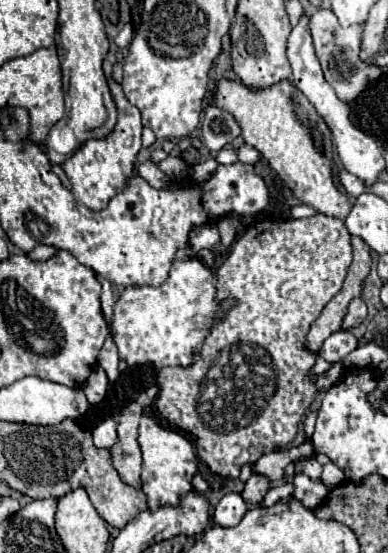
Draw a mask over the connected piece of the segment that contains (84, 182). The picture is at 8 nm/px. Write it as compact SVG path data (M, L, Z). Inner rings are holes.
M104 61L104 75L108 79L112 97L118 107L118 123L116 123L112 135L108 135L108 139L90 139L62 165L70 183L72 183L74 199L92 211L102 211L108 205L108 201L112 199L112 195L120 193L126 187L128 179L134 173L134 163L136 163L136 155L140 151L140 141L142 141L140 111L128 103L128 99L122 93L120 83L116 83L112 79L112 63L110 61Z

